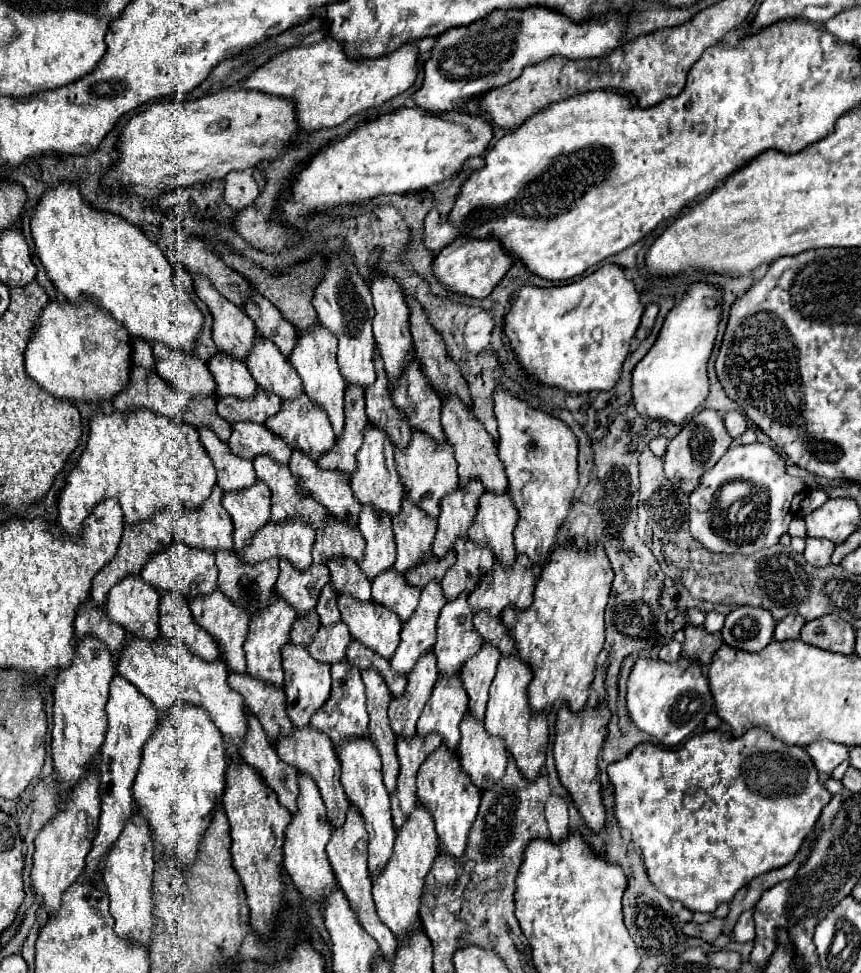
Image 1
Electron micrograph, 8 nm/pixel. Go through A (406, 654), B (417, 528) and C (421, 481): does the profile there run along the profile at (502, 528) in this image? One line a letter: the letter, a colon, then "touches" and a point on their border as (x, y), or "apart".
A: apart
B: apart
C: apart

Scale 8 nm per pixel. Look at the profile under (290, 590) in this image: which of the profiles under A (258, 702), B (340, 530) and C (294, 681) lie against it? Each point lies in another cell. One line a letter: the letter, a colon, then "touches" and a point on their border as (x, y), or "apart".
A: apart
B: touches (319, 563)
C: apart

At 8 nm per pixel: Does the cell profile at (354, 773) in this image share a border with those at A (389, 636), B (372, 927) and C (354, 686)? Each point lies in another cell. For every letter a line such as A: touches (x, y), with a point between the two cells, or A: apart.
A: apart
B: touches (368, 837)
C: touches (349, 738)

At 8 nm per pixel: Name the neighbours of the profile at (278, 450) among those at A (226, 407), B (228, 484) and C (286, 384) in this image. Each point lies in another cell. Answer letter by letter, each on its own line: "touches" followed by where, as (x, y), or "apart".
A: touches (249, 422)
B: touches (237, 454)
C: apart

